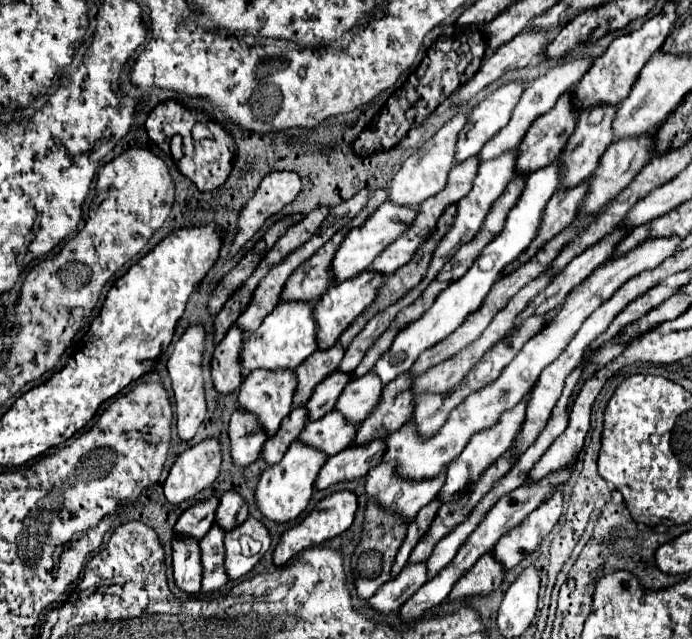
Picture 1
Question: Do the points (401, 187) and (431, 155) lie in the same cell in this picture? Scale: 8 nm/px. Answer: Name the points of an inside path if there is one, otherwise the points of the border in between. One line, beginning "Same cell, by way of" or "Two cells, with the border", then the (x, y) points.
Same cell, by way of (417, 175)

